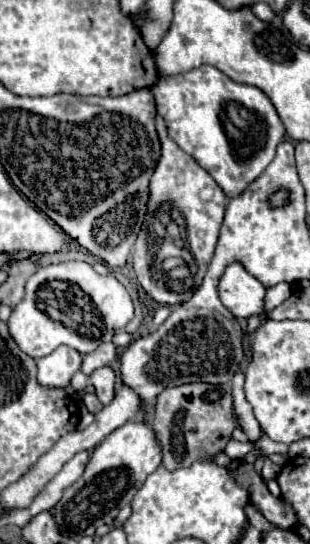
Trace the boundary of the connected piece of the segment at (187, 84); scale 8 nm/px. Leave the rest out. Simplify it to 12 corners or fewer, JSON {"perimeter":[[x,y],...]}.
{"perimeter":[[211,65],[151,87],[171,139],[239,195],[285,125]]}

